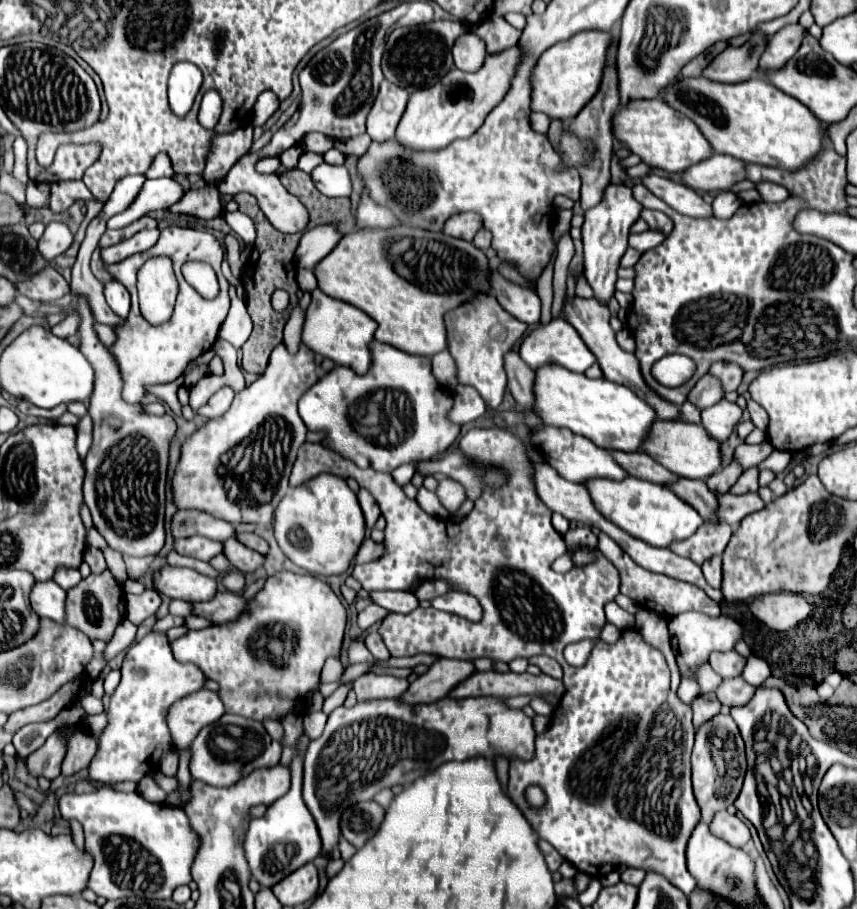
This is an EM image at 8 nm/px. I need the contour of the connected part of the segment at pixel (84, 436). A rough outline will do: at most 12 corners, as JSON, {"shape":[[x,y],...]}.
{"shape":[[83,416],[77,428],[77,452],[83,462],[91,446],[91,418]]}

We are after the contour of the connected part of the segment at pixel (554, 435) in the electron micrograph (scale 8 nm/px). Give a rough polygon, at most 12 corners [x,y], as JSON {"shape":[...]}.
{"shape":[[539,428],[535,444],[567,480],[625,480],[609,450],[567,428]]}

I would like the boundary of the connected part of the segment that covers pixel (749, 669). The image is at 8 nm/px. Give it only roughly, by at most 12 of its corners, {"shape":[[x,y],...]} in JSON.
{"shape":[[751,656],[743,670],[743,680],[759,686],[769,678],[763,658]]}

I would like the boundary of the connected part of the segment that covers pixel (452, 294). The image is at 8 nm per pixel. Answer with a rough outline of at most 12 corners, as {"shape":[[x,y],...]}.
{"shape":[[411,226],[351,232],[319,288],[375,340],[447,350],[443,316],[493,294],[467,240]]}

